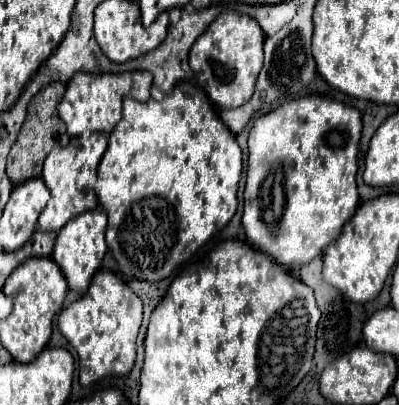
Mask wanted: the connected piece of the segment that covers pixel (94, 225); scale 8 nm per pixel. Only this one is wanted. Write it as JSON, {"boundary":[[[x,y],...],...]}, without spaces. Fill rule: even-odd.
{"boundary":[[[93,209],[93,211],[87,211],[83,215],[73,217],[57,233],[55,249],[53,249],[53,261],[61,267],[65,279],[69,283],[69,289],[73,289],[77,293],[85,293],[87,291],[87,287],[91,283],[91,277],[99,271],[103,255],[107,251],[105,229],[107,229],[107,213],[103,209]]]}

